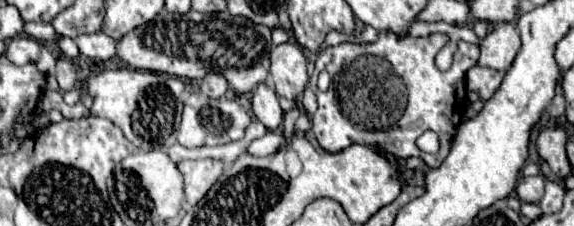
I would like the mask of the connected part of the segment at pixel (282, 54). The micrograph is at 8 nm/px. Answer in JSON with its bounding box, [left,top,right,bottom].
[271,43,307,99]

